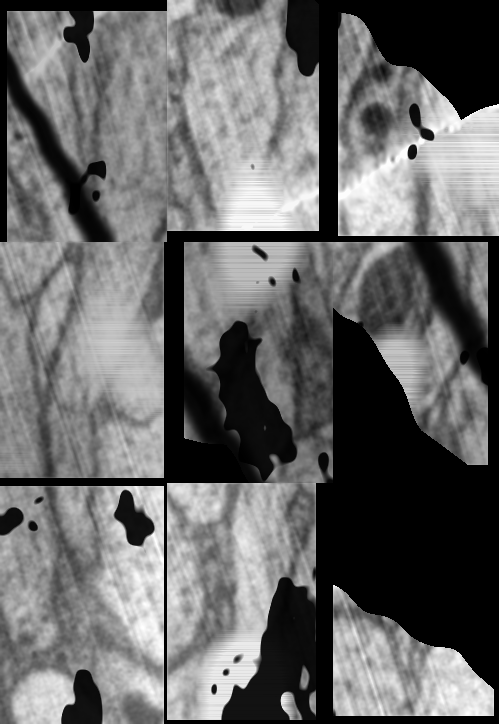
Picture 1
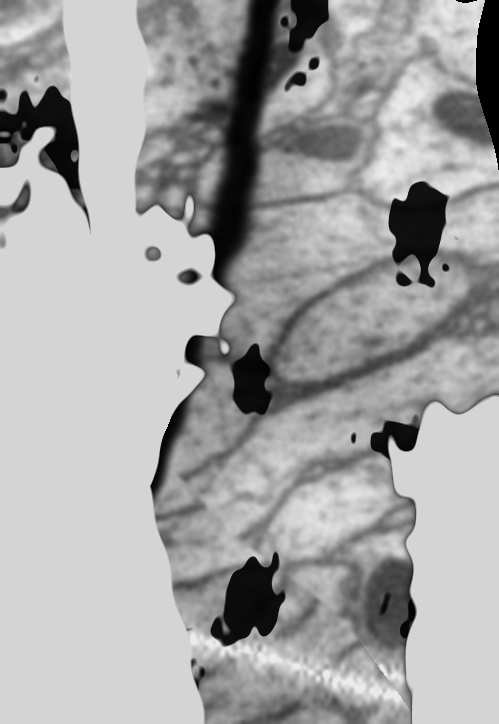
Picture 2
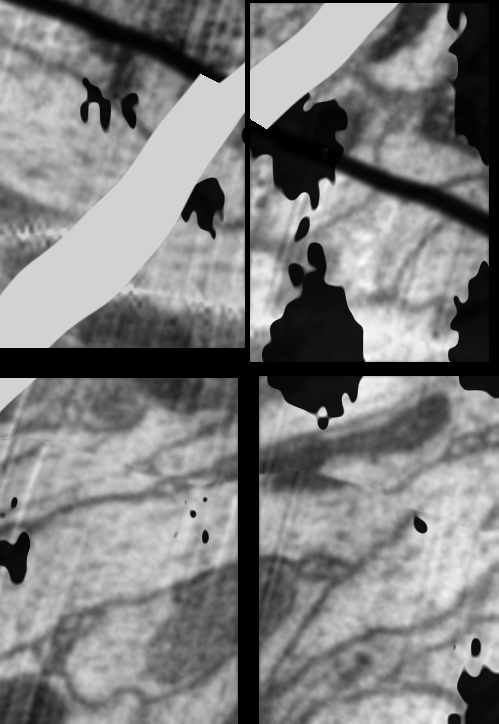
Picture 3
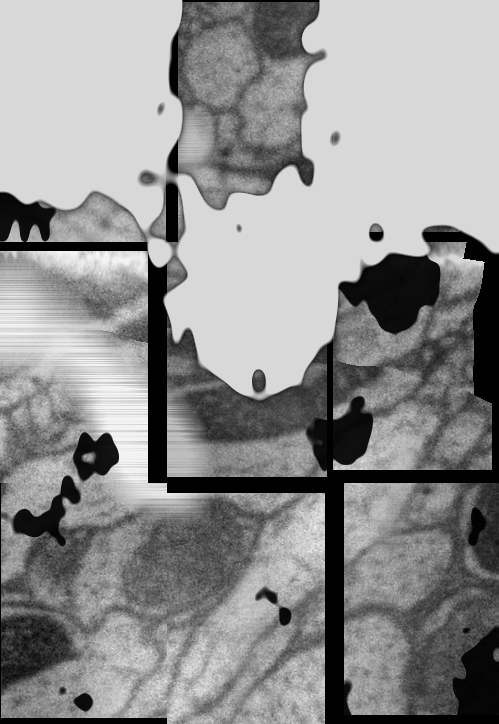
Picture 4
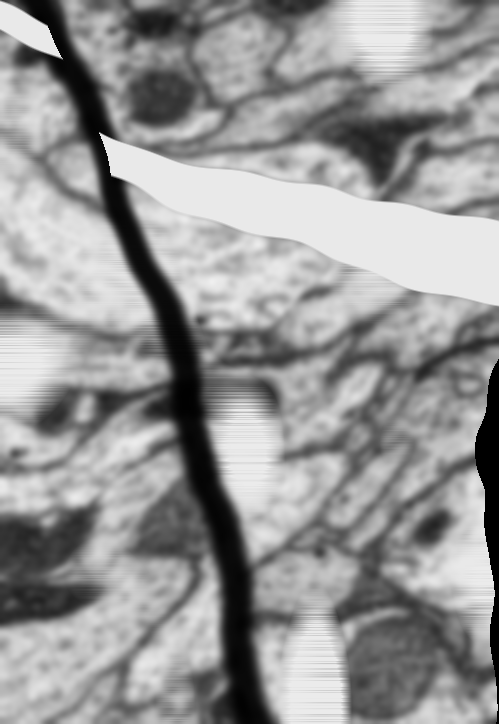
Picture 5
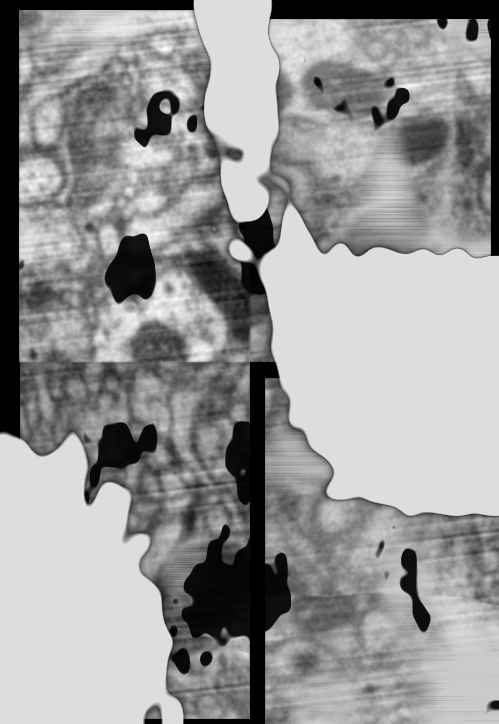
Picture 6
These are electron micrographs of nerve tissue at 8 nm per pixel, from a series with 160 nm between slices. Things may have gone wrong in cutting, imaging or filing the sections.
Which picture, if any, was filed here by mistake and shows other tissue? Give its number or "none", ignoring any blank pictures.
6

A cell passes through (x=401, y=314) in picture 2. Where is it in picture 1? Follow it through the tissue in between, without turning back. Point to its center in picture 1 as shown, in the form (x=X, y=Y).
(x=381, y=207)

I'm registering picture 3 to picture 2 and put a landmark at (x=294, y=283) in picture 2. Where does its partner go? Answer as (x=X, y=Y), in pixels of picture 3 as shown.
(x=396, y=231)

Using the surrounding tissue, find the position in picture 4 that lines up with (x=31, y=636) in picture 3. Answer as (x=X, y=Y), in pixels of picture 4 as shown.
(x=8, y=583)

